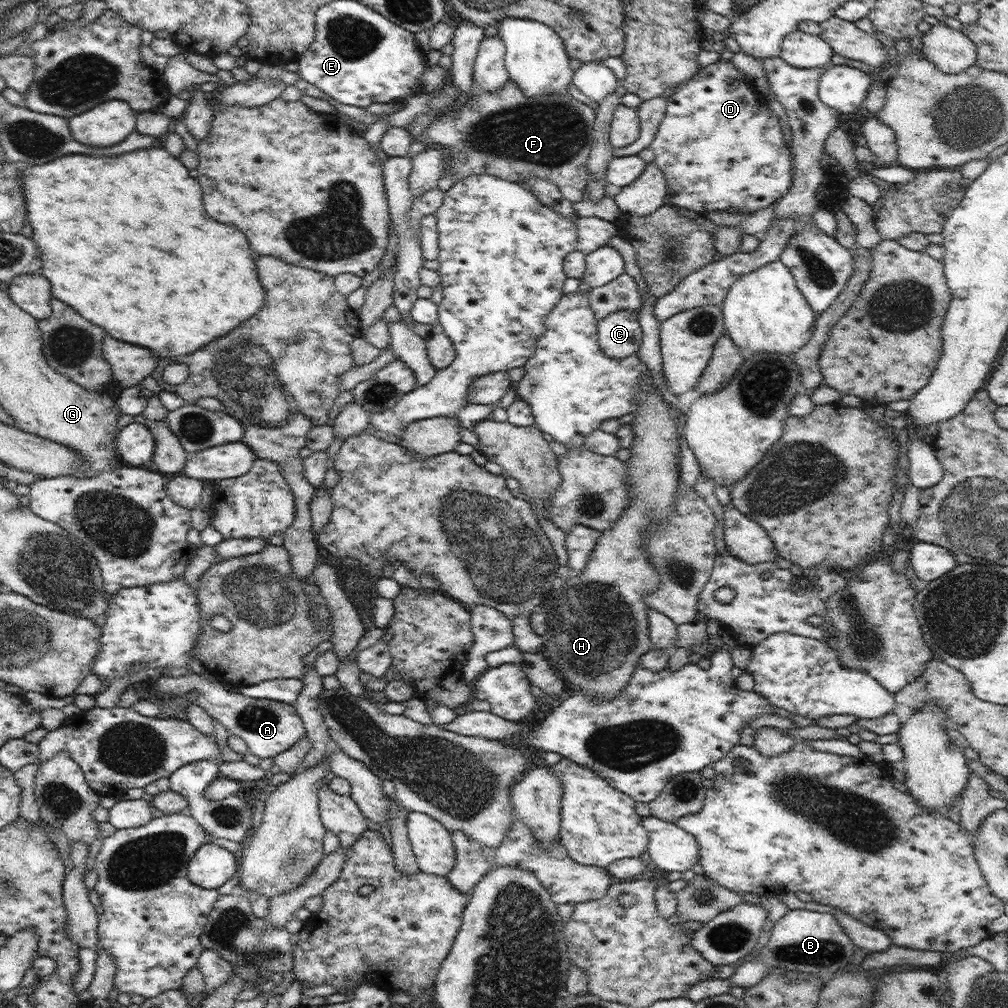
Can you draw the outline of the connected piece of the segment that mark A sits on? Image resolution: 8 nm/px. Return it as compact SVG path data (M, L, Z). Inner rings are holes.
M190 670L188 675L180 678L160 676L155 687L163 695L171 696L186 695L192 689L198 690L198 702L195 704L202 707L212 719L222 724L230 734L242 738L249 748L249 753L258 758L274 758L298 742L305 734L305 726L294 706L276 700L251 698L240 692L231 693L224 684L205 680L204 675L204 670L201 672Z

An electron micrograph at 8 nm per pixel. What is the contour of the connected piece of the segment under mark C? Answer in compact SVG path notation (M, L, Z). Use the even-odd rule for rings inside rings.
M620 310L597 321L599 347L606 356L627 358L637 354L643 341L639 311Z

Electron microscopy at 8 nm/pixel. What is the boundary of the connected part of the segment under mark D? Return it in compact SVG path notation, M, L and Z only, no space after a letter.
M731 60L716 61L698 71L692 78L685 80L683 83L672 88L669 92L667 100L667 109L658 127L654 140L650 143L649 148L656 155L655 164L664 174L668 186L668 202L670 206L680 206L684 209L707 215L714 210L724 210L727 212L736 212L743 215L748 215L757 210L762 210L776 203L784 194L788 193L790 184L792 184L792 158L789 146L784 141L784 134L778 121L778 116L763 98L750 86L750 83L745 79L745 74L741 73Z

